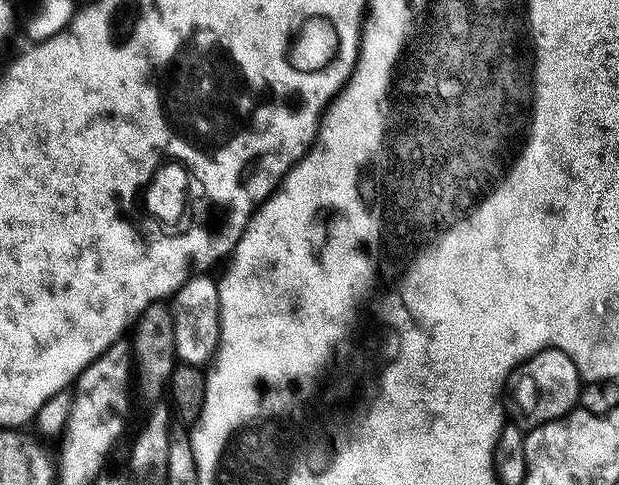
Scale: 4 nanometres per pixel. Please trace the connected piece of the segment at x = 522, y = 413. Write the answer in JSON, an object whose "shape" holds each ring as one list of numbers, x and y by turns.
{"shape":[[543,349,512,370,504,382,502,405,507,416,508,413,512,416,509,417,511,424,527,431,571,413,577,408,581,388,580,372,574,367,570,355,560,349]]}

